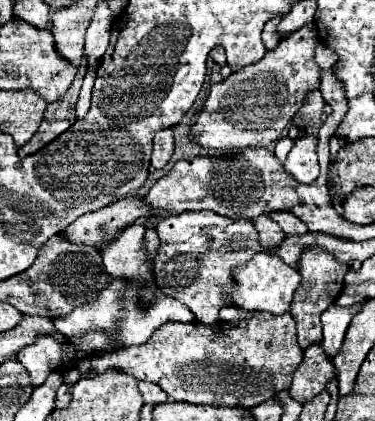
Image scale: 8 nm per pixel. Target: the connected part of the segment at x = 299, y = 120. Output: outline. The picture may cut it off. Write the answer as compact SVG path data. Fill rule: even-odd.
M310 90L310 92L306 94L304 104L302 104L300 110L294 114L292 124L298 126L300 130L304 130L306 126L316 126L318 122L322 122L324 106L326 106L326 102L324 102L321 92L318 92L318 90Z

